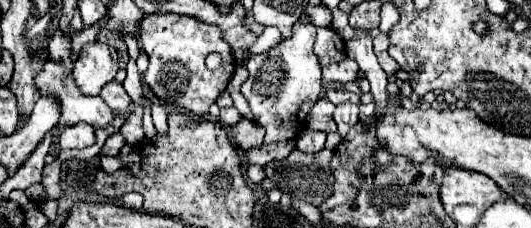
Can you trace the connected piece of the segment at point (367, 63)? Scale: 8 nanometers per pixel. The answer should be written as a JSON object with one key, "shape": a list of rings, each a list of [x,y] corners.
{"shape":[[[357,32],[357,38],[355,40],[349,40],[345,44],[345,52],[349,58],[353,58],[361,72],[365,74],[365,78],[369,80],[371,84],[371,94],[375,98],[375,106],[377,104],[387,104],[387,74],[381,70],[379,62],[377,62],[377,56],[373,52],[373,44],[371,44],[371,38],[367,32]]]}

